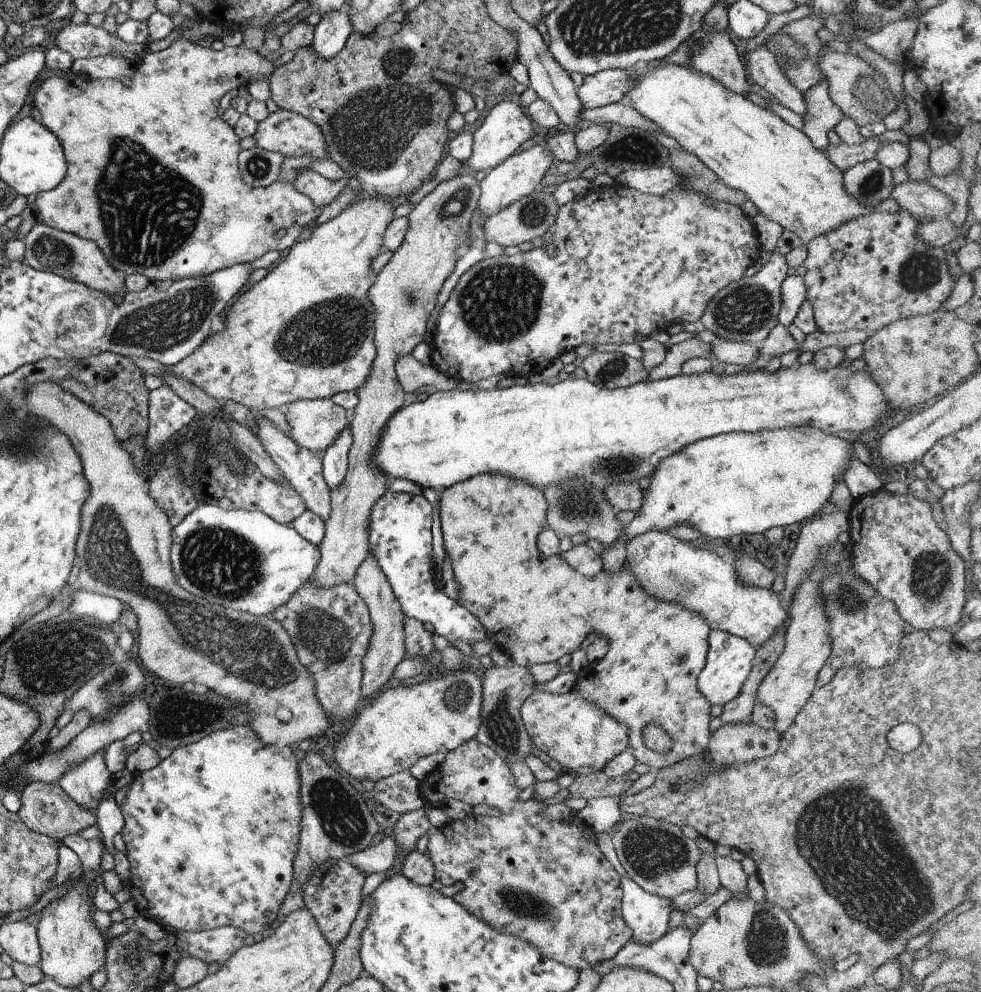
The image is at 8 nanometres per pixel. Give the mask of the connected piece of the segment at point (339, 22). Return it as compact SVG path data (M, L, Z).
M344 8L329 10L313 28L313 39L308 47L317 60L329 60L341 51L351 33L351 22Z

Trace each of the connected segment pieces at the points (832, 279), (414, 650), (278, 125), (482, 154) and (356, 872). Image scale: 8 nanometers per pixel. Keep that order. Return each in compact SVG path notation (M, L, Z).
M903 208L897 212L871 212L805 244L805 299L810 302L819 332L856 329L871 334L889 322L940 310L953 290L953 280L942 248L919 240L918 223Z
M404 617L401 620L401 628L403 628L403 646L404 655L406 657L418 657L423 660L427 656L431 657L434 648L431 642L432 633L421 622L410 617Z
M281 108L259 120L251 138L256 147L282 156L327 158L325 142L317 126L303 116Z
M501 100L488 109L487 116L473 131L471 138L471 156L463 160L462 165L467 166L473 174L482 170L493 169L497 164L504 162L522 142L531 136L531 121L517 103L511 100Z
M327 858L323 864L313 868L311 878L301 888L304 908L313 916L319 931L329 942L331 949L334 949L339 940L347 936L349 924L353 922L359 910L364 881L365 876L361 874L359 868L355 868L355 864L351 866L345 858L336 860Z

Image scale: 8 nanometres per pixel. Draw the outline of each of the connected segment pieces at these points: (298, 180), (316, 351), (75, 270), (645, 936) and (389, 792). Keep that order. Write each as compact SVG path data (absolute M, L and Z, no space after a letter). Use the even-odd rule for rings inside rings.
M305 168L303 172L299 172L295 176L295 190L303 194L319 208L333 204L333 200L345 190L347 186L347 178L341 178L337 182L326 180L317 174L311 172L309 168Z
M366 196L363 199L357 199L352 202L348 207L345 207L338 216L323 224L310 225L309 238L295 242L289 248L287 256L277 264L274 268L270 268L268 274L253 283L247 292L243 292L227 312L224 321L219 321L218 329L214 330L202 344L191 352L185 359L177 362L173 366L164 367L159 362L147 358L131 358L131 362L135 364L144 375L151 375L159 377L161 374L173 374L173 376L181 376L185 380L189 380L191 384L195 384L199 390L205 392L207 396L211 396L215 401L221 403L225 400L233 400L237 404L241 404L249 408L254 414L256 410L263 410L263 408L276 408L281 404L290 404L295 400L301 399L331 399L331 396L341 392L351 391L354 392L367 380L369 370L372 366L372 361L375 357L375 346L373 344L373 306L369 302L367 290L373 284L374 275L369 270L371 259L382 253L384 249L381 248L381 238L385 228L389 226L389 222L394 220L393 211L399 204L397 201L388 201L382 198Z
M36 221L33 227L22 239L24 257L21 259L29 268L52 273L71 282L79 282L89 288L111 295L123 296L125 291L124 274L117 271L105 261L101 250L88 239L81 239L73 234L67 234Z
M626 875L619 876L620 910L625 925L631 930L631 940L651 944L667 932L672 902L655 894L648 894Z
M408 772L395 773L375 782L373 798L383 808L400 816L425 804L419 792L419 781Z

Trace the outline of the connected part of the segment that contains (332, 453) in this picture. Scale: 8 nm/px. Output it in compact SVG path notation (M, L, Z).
M349 425L326 448L321 458L322 476L327 488L339 488L348 468L348 453L351 447L351 432Z

